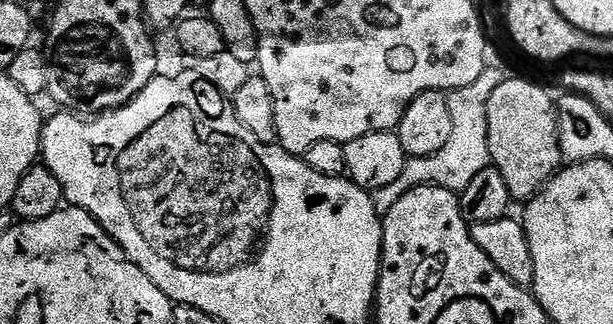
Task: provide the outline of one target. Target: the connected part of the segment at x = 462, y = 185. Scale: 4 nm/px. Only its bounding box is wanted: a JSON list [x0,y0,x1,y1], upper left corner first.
[374,64,504,215]

